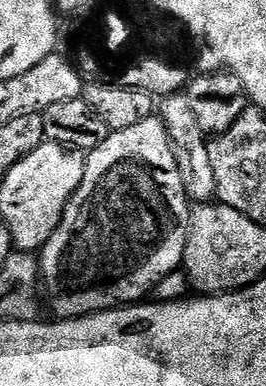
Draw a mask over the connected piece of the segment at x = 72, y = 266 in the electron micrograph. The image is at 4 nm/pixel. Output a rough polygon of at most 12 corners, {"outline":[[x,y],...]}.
{"outline":[[162,116],[86,154],[41,250],[59,319],[144,300],[193,202]]}

